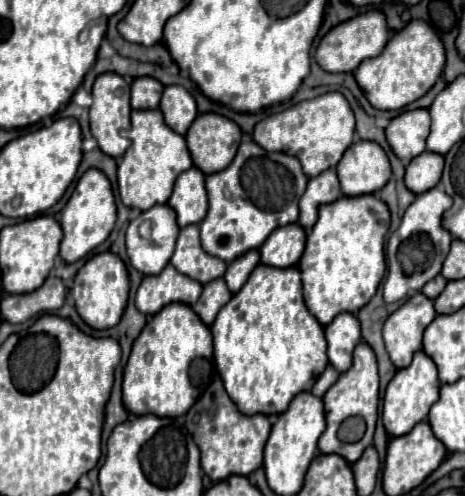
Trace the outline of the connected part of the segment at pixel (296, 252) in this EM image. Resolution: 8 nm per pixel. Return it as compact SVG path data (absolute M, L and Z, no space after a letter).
M288 224L286 228L276 228L258 250L262 264L270 264L276 268L296 266L302 256L304 242L306 232L302 226Z

